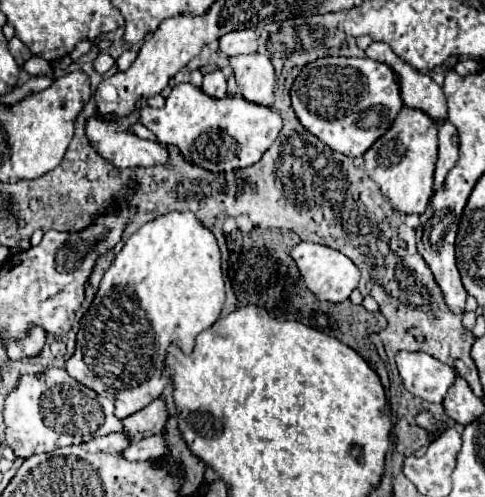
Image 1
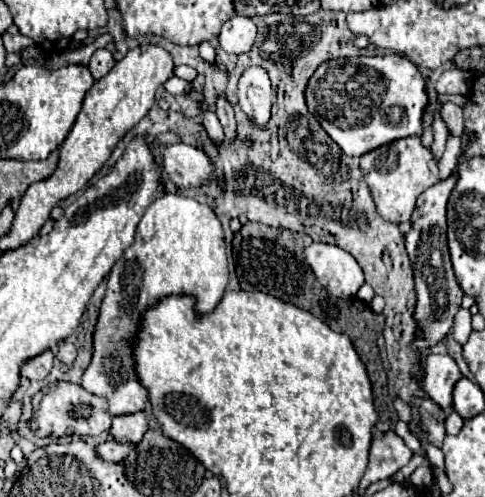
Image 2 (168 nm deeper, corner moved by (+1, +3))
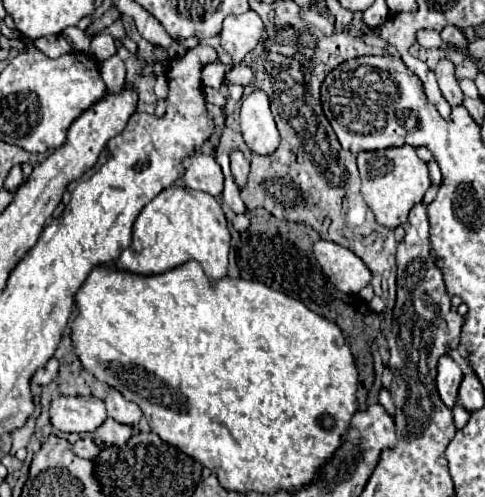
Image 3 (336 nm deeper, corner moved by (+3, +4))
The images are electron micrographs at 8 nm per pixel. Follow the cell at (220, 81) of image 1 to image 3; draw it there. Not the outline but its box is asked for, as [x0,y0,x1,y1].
[229,150,249,190]

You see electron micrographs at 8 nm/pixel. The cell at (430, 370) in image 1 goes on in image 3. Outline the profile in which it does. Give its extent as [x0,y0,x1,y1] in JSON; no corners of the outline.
[437,356,463,408]

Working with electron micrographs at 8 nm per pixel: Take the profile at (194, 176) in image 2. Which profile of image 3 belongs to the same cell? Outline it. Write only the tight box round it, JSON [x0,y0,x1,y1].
[183,154,225,196]

